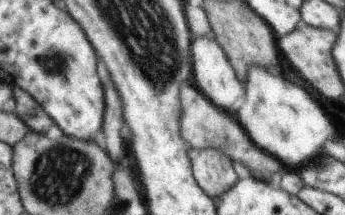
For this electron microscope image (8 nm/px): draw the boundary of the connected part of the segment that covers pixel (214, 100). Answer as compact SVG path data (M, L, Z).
M214 36L194 37L191 51L194 60L194 78L202 93L214 106L220 106L220 110L236 114L244 98L243 84L236 78L234 69Z

